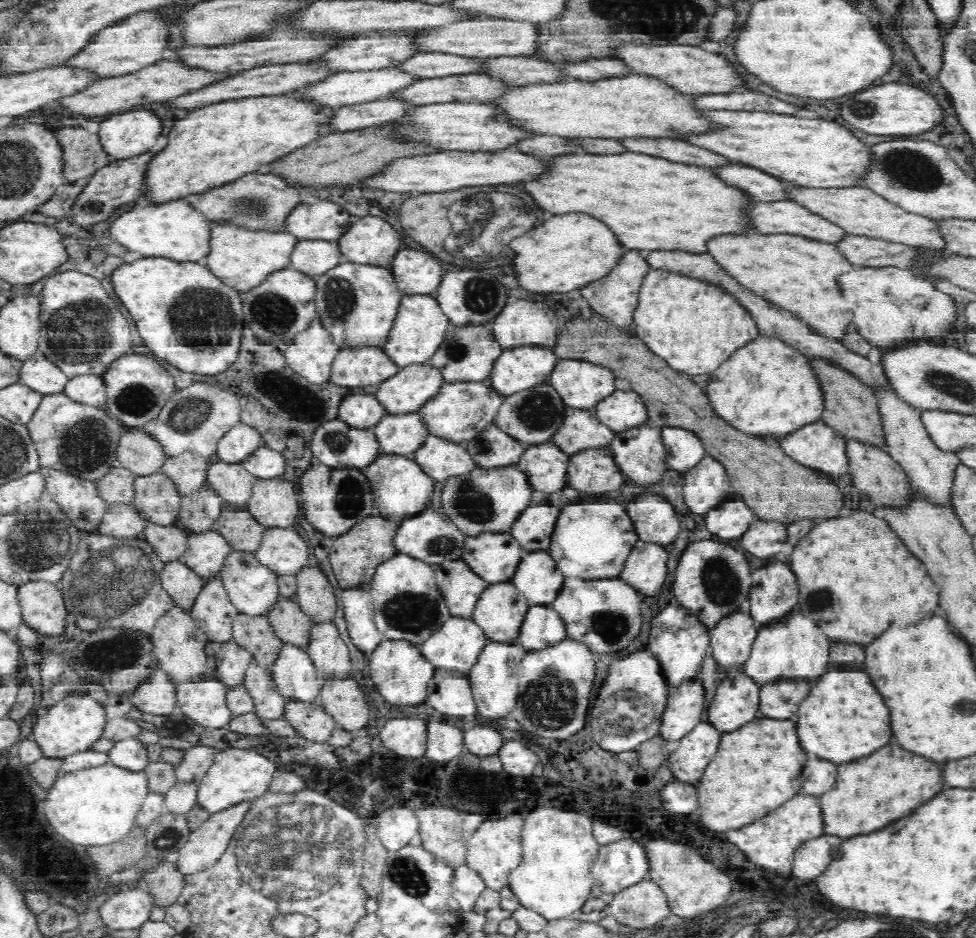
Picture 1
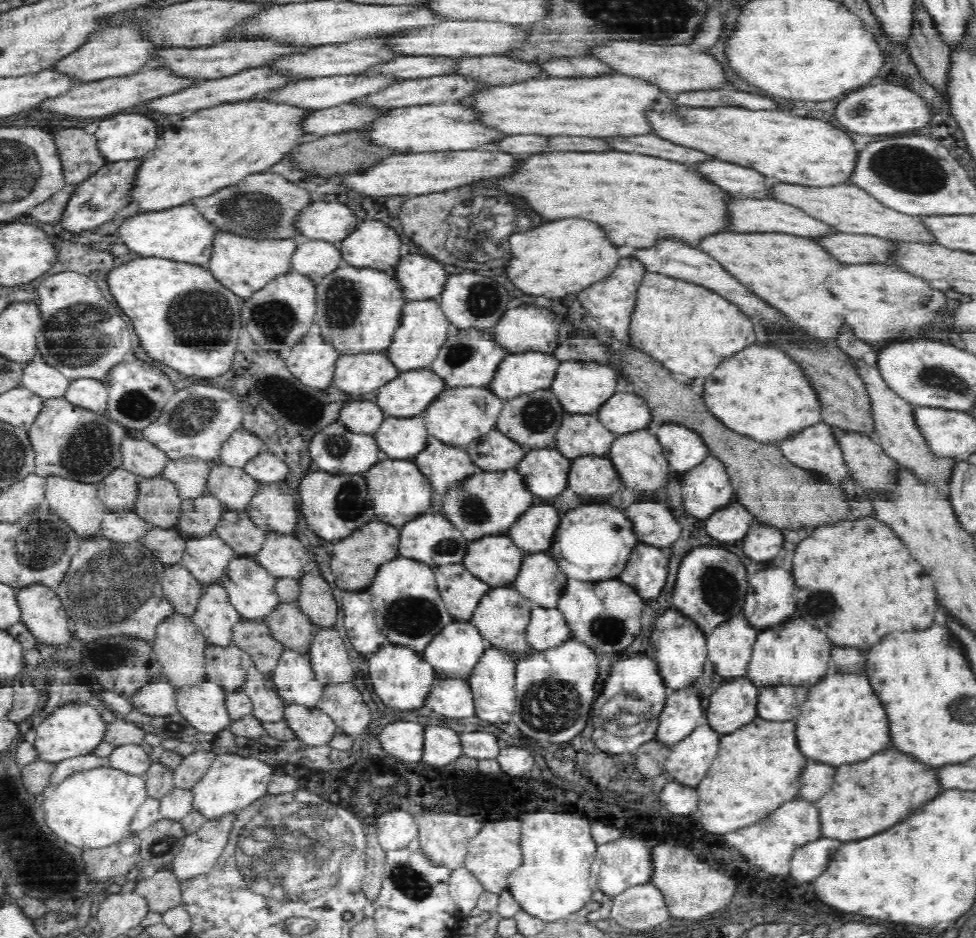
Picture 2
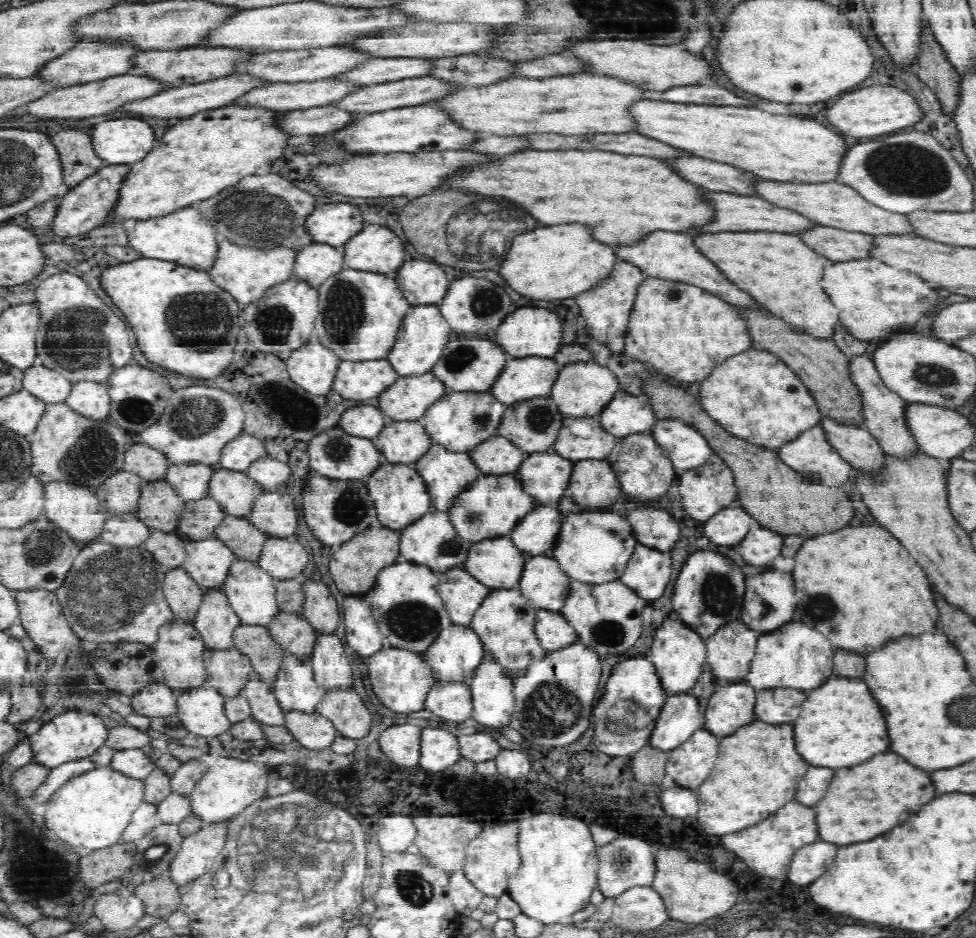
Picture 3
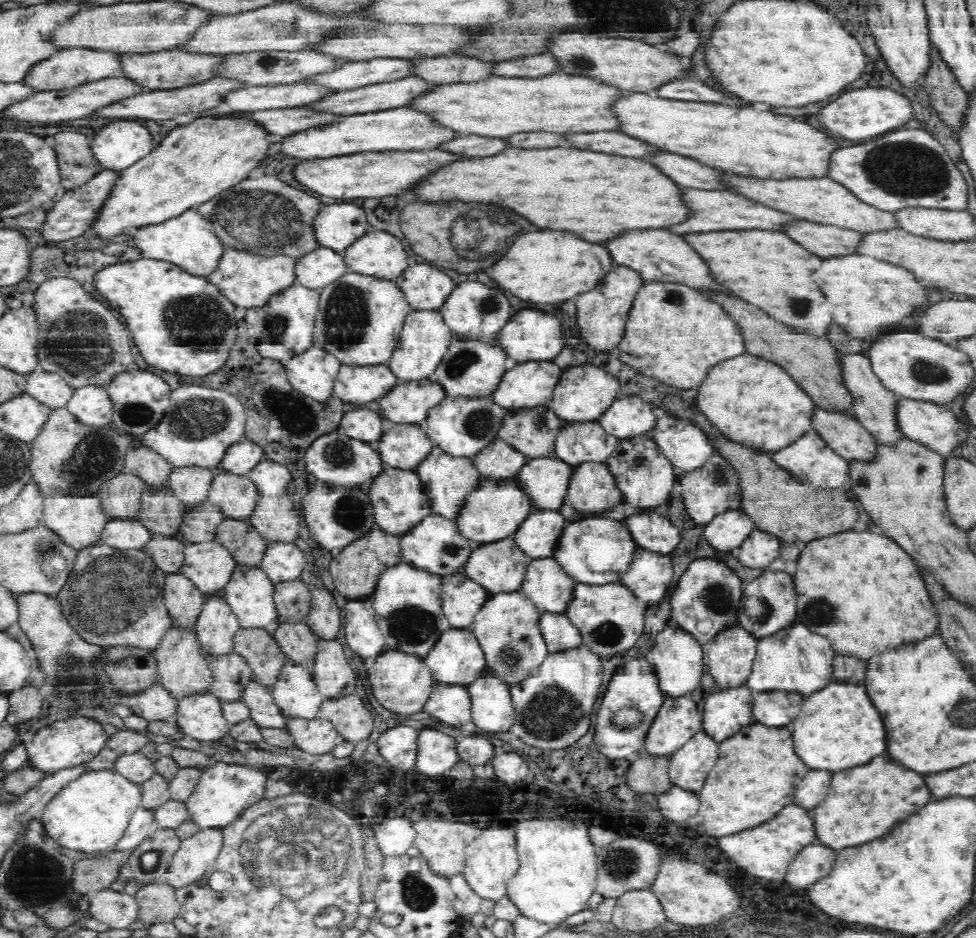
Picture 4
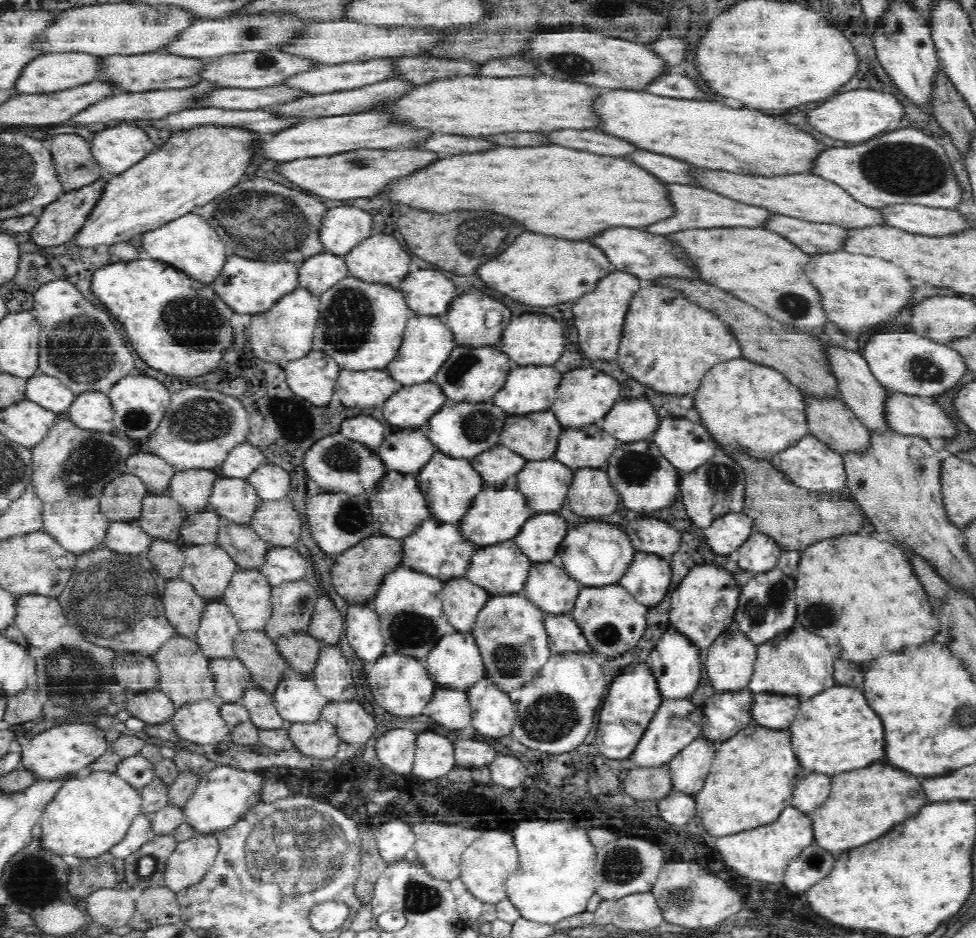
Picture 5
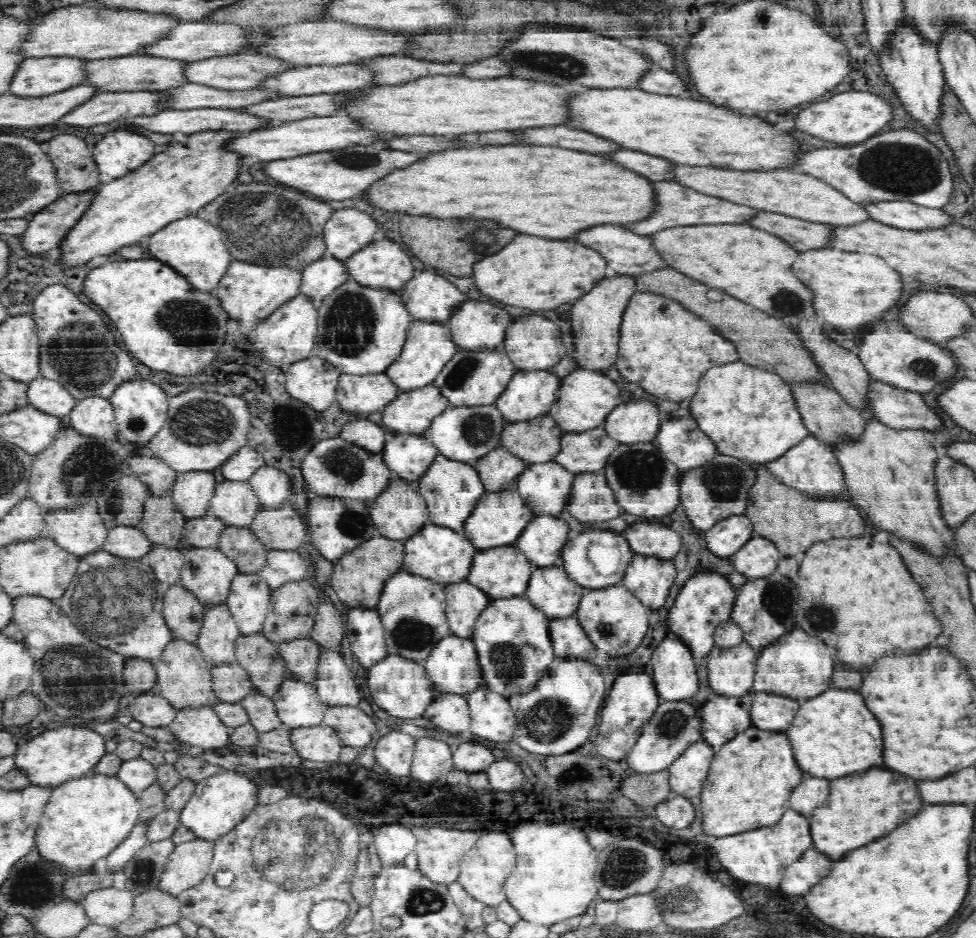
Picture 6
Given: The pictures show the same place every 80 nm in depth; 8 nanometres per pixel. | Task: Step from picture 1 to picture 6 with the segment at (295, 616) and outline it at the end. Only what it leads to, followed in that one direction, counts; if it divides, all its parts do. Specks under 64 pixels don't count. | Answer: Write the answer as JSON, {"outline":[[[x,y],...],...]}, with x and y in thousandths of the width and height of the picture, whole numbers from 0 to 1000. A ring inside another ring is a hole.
{"outline":[[[318,678],[289,682],[284,689],[292,704],[296,721],[307,724],[309,727],[321,727],[324,723],[330,689]]]}

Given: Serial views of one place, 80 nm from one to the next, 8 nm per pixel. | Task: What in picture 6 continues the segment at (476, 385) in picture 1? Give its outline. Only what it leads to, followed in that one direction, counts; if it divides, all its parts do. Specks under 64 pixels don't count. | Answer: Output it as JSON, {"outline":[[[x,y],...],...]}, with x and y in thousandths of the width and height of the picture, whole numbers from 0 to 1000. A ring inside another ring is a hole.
{"outline":[[[459,431],[451,441],[443,446],[435,464],[459,489],[482,494],[494,484],[513,477],[512,468],[519,449],[514,438],[507,432],[465,433]]]}

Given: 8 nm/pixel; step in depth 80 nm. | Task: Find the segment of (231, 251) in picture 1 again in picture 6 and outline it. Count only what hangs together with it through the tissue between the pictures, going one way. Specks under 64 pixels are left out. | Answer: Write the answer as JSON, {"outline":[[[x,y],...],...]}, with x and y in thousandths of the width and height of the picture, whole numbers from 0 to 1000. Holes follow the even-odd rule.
{"outline":[[[237,276],[232,292],[225,296],[217,311],[225,319],[234,336],[247,343],[248,353],[253,354],[259,352],[262,345],[270,342],[275,336],[280,335],[289,322],[303,316],[307,299],[307,288],[298,284],[266,284],[262,279]]]}

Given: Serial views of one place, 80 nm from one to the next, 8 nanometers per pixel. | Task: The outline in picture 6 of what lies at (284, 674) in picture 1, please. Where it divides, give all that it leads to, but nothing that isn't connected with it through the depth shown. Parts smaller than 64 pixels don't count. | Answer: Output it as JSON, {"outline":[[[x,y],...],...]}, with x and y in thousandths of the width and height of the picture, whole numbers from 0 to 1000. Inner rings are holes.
{"outline":[[[299,721],[292,724],[278,744],[284,762],[296,777],[329,772],[332,757],[337,753],[328,744],[321,727],[309,727]]]}

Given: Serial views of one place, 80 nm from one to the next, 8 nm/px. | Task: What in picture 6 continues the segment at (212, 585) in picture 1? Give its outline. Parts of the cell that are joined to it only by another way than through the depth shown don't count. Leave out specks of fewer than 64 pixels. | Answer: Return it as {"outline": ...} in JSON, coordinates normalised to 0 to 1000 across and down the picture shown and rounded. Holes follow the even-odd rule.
{"outline":[[[219,644],[210,650],[201,688],[216,707],[240,706],[240,684],[247,676],[236,649],[231,644]]]}

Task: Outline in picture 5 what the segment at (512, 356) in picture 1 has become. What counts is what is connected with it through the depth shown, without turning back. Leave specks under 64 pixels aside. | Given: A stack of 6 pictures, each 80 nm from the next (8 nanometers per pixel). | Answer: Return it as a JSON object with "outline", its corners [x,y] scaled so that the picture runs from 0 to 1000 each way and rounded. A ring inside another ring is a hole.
{"outline":[[[566,388],[527,389],[515,412],[502,426],[523,442],[559,437],[566,433],[567,426],[570,424],[570,415],[576,401],[575,394],[572,394]]]}

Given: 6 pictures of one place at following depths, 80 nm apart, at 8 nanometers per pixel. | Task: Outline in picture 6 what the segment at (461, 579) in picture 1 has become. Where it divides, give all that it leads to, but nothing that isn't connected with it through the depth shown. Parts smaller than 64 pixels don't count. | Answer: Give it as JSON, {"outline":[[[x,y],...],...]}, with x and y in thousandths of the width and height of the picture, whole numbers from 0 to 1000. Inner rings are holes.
{"outline":[[[478,617],[461,620],[455,626],[456,659],[464,676],[483,679],[488,660],[503,638]]]}

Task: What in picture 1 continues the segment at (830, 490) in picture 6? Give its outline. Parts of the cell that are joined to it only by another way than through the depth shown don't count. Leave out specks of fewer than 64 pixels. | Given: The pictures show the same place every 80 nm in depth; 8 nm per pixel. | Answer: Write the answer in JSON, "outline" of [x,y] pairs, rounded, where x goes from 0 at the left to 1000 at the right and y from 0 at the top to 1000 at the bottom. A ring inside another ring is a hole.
{"outline":[[[844,449],[820,454],[799,468],[805,484],[824,497],[841,501],[855,511],[870,503],[869,473],[865,466]]]}

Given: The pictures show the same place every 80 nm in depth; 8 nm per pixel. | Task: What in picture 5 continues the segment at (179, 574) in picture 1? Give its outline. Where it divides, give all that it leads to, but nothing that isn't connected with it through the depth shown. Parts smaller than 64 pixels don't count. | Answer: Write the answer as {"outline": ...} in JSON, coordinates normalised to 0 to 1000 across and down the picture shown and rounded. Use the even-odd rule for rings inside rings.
{"outline":[[[172,616],[165,635],[170,657],[179,674],[201,680],[210,645],[214,640],[203,633],[196,620],[184,616]]]}

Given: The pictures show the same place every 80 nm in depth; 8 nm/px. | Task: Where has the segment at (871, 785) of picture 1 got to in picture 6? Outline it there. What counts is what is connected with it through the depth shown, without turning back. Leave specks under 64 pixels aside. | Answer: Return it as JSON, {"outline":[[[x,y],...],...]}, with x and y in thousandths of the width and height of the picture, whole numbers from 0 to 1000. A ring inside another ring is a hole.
{"outline":[[[891,819],[877,825],[867,825],[852,832],[848,853],[832,868],[832,897],[836,905],[848,910],[852,917],[863,915],[869,906],[895,898],[918,881],[928,876],[945,861],[945,849],[936,829],[918,821]]]}

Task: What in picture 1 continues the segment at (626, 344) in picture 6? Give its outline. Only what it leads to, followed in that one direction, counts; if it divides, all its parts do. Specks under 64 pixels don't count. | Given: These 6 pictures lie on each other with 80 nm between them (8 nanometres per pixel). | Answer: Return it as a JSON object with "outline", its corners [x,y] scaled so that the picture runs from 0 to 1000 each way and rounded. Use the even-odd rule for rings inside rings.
{"outline":[[[667,286],[660,295],[649,337],[649,356],[691,392],[705,399],[734,394],[752,373],[778,360],[773,337],[738,300],[715,295],[707,288]]]}

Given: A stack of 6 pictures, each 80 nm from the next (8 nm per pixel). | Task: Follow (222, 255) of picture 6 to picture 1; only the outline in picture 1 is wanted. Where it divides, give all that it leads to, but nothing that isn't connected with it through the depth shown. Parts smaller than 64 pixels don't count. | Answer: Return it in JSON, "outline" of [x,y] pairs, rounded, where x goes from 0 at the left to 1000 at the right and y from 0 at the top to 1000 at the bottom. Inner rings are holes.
{"outline":[[[190,211],[172,215],[154,215],[137,219],[113,238],[115,257],[129,262],[130,267],[143,269],[148,274],[170,274],[182,278],[209,278],[213,271],[215,241],[218,236],[205,228]]]}

